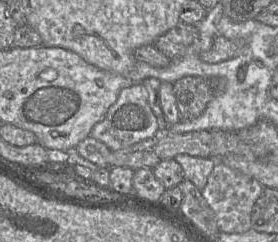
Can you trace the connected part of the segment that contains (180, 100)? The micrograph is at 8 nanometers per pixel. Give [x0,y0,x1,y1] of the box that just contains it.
[174,76,226,121]

